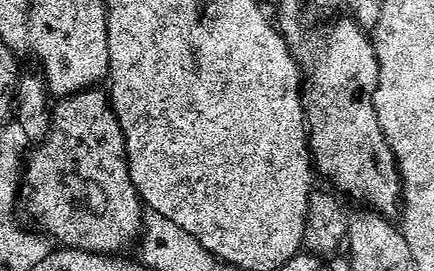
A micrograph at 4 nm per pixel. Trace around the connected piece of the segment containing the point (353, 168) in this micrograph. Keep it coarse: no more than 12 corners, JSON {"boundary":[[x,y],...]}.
{"boundary":[[336,21],[302,77],[315,172],[392,219],[396,157],[372,92],[378,59]]}

